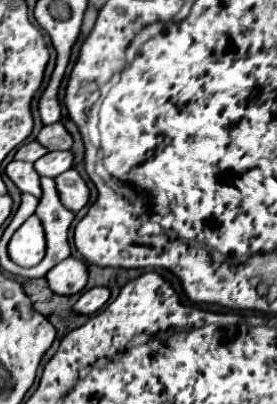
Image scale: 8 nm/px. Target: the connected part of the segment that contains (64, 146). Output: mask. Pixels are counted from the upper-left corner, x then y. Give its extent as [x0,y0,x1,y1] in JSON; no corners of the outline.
[35,122,73,150]

